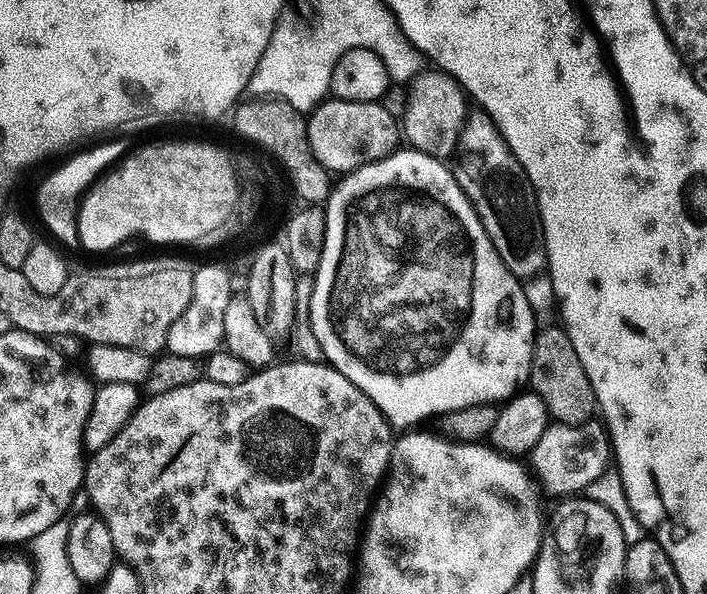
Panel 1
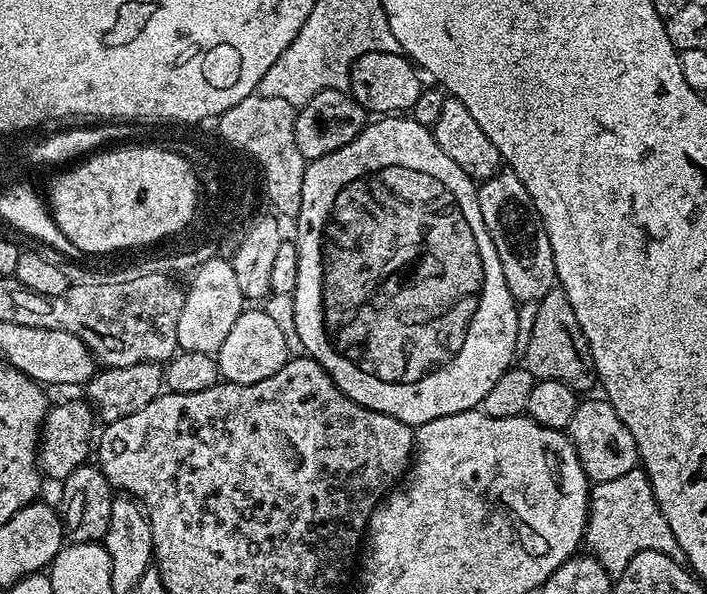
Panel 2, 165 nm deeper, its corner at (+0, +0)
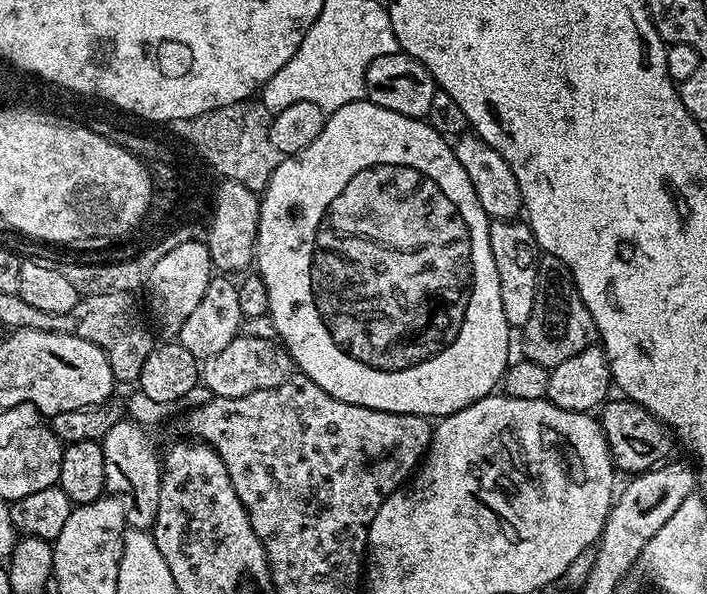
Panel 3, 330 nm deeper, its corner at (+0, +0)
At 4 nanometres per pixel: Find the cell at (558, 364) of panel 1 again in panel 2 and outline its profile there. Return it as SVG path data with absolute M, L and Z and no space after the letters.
M557 286L548 291L538 301L538 314L535 315L530 342L522 357L522 367L534 379L562 382L570 386L578 394L588 394L597 383L596 370L592 366L590 346L582 334L582 326L578 326L578 318L574 318L574 306L570 306L570 298L566 298L563 288Z

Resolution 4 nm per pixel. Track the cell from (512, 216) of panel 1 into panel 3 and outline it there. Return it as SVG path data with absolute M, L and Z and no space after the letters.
M523 219L493 220L488 225L490 234L490 250L494 254L494 266L498 266L498 286L502 290L502 310L506 313L508 327L524 329L530 322L530 314L534 310L534 294L538 287L538 262L542 255L539 242L534 238L532 228Z

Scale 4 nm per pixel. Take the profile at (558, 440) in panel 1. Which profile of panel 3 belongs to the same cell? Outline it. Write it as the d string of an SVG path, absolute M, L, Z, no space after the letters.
M627 398L619 399L609 399L598 412L600 429L608 443L613 465L621 473L639 474L667 461L671 457L668 455L672 452L672 444L674 445L673 433L642 406Z

